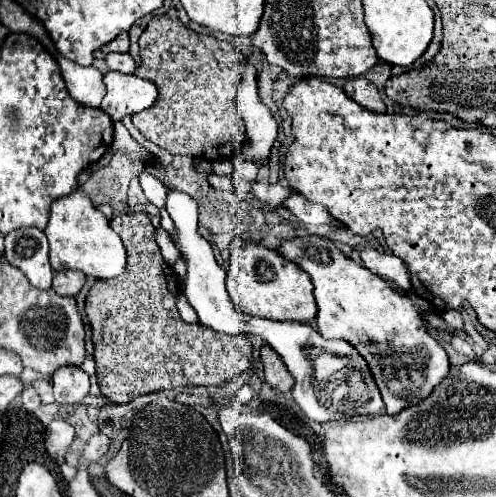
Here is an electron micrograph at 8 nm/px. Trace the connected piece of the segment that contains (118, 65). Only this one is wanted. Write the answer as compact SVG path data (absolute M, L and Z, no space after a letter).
M109 53L105 57L107 65L111 71L119 71L119 73L135 73L135 61L129 53L121 55L121 53Z

